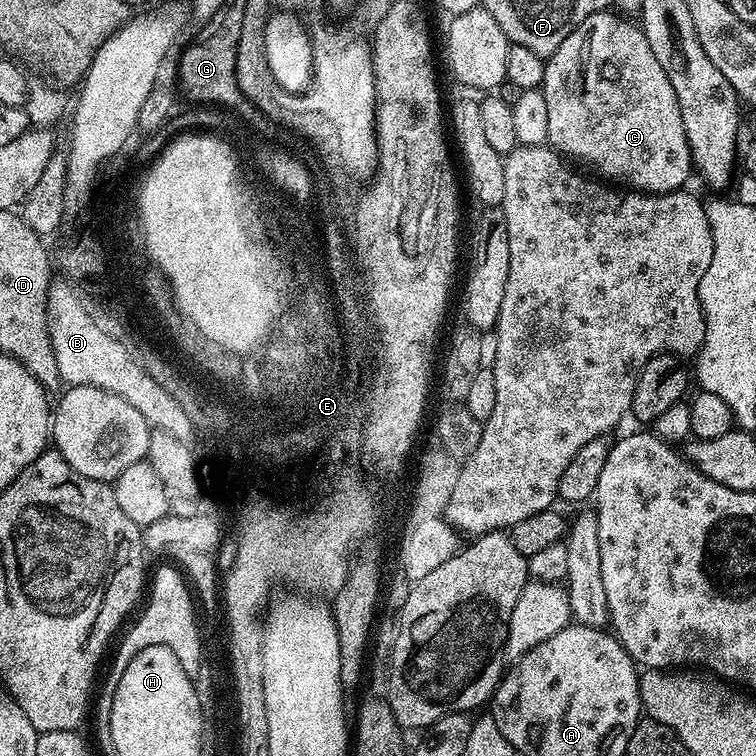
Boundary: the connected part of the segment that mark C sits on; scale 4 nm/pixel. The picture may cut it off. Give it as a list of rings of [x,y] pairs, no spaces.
[[[605,10],[598,14],[590,14],[590,18],[583,20],[583,22],[569,34],[566,38],[566,42],[562,42],[562,46],[558,46],[558,50],[554,50],[554,54],[547,57],[544,65],[542,91],[546,98],[546,111],[550,118],[548,144],[565,157],[571,158],[573,161],[581,160],[582,163],[589,164],[592,168],[597,168],[602,175],[609,176],[609,178],[604,178],[612,182],[619,182],[629,189],[638,192],[678,192],[687,185],[684,183],[687,182],[688,175],[691,177],[694,172],[692,167],[692,155],[690,154],[688,143],[686,142],[686,130],[682,126],[682,114],[678,110],[678,98],[674,94],[674,86],[670,86],[670,78],[666,78],[666,73],[662,70],[658,58],[654,58],[654,54],[650,50],[650,42],[646,42],[646,34],[643,28],[639,23],[633,22],[633,24],[631,24],[628,20],[631,19],[625,18],[623,15],[617,14],[612,10]]]

